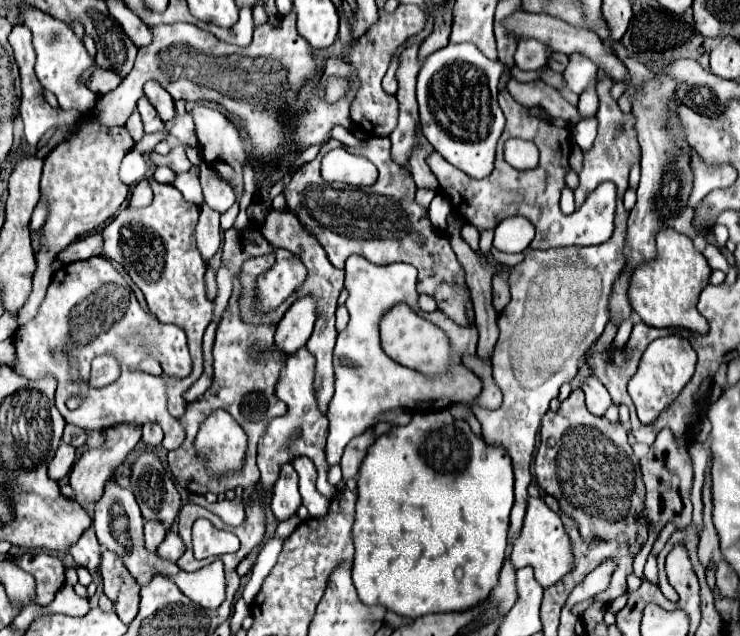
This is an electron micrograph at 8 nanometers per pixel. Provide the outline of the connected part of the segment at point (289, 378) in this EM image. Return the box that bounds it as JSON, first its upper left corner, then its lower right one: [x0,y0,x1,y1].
[257,347,335,501]

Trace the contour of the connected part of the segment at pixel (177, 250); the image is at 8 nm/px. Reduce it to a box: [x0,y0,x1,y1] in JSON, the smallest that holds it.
[103,179,213,417]

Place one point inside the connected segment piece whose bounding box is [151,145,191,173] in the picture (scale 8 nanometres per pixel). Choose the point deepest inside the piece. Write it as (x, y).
(177, 160)

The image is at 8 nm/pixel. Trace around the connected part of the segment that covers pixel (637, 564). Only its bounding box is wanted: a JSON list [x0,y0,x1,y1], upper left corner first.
[633,526,657,578]

